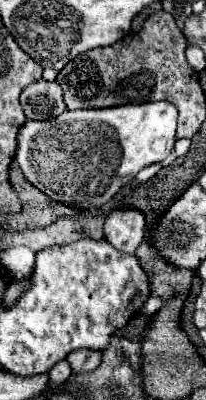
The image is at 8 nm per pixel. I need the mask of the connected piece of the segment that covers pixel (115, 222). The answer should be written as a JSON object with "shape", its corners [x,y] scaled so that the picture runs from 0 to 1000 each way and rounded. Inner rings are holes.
{"shape":[[[553,525],[524,535],[505,560],[505,595],[583,630],[650,635],[680,605],[699,600],[709,550],[680,530],[650,525]]]}

